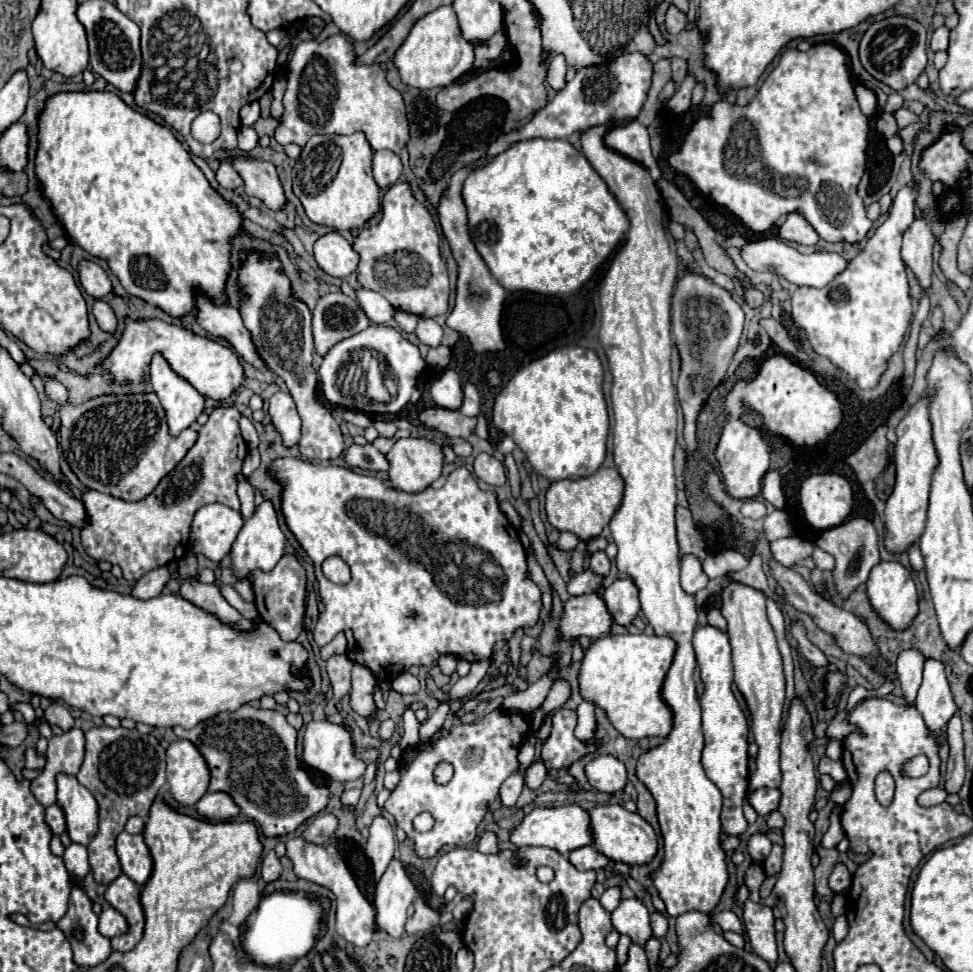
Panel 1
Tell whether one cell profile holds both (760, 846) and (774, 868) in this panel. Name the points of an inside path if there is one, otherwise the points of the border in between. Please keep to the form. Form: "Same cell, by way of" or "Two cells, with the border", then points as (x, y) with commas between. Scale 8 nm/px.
Two cells, with the border (762, 864), (763, 861), (770, 855), (773, 844)

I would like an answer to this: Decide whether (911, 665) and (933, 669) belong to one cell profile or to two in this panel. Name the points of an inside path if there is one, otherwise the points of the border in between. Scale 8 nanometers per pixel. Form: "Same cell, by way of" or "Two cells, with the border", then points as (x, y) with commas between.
Two cells, with the border (913, 705), (923, 680), (925, 658)

